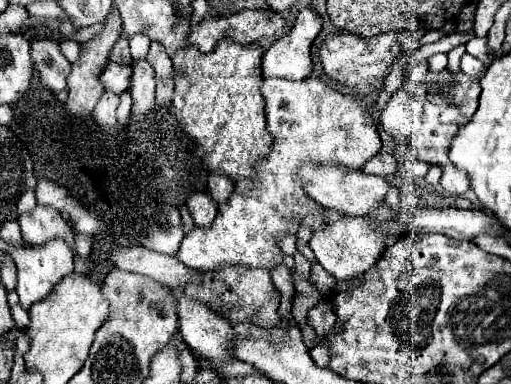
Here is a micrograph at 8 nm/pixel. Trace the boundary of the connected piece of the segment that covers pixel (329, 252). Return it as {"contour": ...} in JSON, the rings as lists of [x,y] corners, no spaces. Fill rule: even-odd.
{"contour":[[[345,217],[337,223],[329,223],[325,231],[313,233],[311,249],[325,271],[336,279],[349,279],[365,273],[381,258],[385,251],[385,233],[371,229],[363,217]]]}

